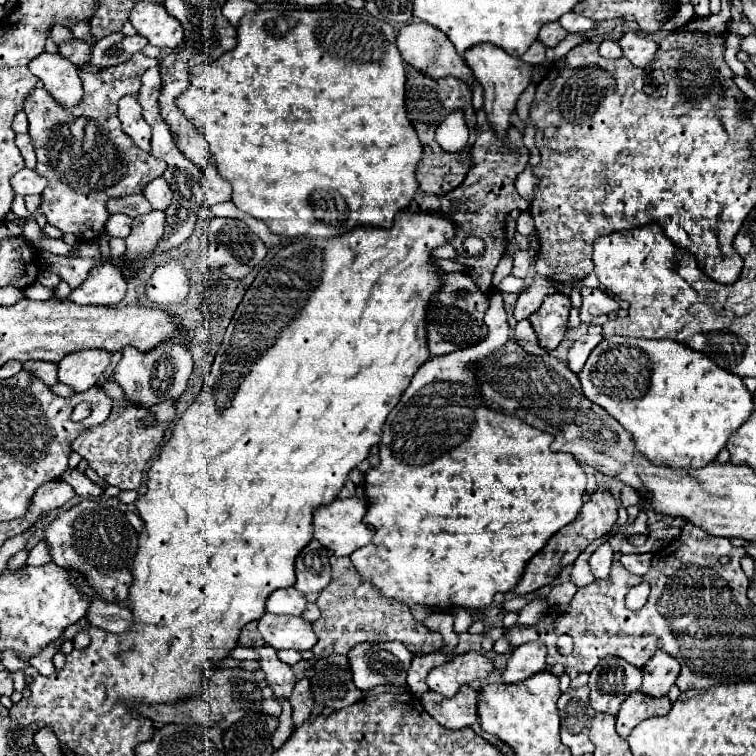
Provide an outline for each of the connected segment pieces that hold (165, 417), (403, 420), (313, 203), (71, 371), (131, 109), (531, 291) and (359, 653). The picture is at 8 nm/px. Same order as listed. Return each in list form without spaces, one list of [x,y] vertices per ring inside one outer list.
[[[107,381],[103,385],[103,391],[115,401],[115,407],[103,425],[91,427],[91,429],[83,431],[83,435],[79,435],[79,439],[75,439],[73,451],[77,451],[81,457],[85,457],[89,467],[105,483],[115,485],[119,489],[139,489],[143,469],[145,469],[149,457],[153,455],[155,447],[163,439],[169,423],[175,419],[175,403],[165,401],[165,403],[159,403],[149,409],[119,403],[119,401],[125,401],[123,391],[113,381]]]
[[[493,293],[489,297],[489,309],[485,313],[485,323],[489,325],[487,339],[483,339],[475,347],[467,347],[463,351],[455,351],[455,353],[443,355],[443,357],[433,357],[419,367],[419,371],[411,379],[411,385],[405,389],[405,393],[401,395],[401,401],[389,413],[387,421],[383,425],[383,437],[379,441],[379,459],[381,459],[379,465],[365,473],[365,495],[367,495],[369,509],[367,509],[363,523],[375,529],[375,537],[371,539],[371,543],[357,549],[351,555],[351,561],[357,569],[357,573],[361,573],[367,581],[371,581],[379,593],[383,593],[385,597],[399,599],[407,605],[419,603],[425,607],[441,607],[441,609],[455,609],[455,607],[485,609],[493,601],[495,593],[507,593],[519,583],[529,559],[533,555],[537,555],[537,551],[543,549],[543,545],[549,541],[549,537],[553,537],[561,527],[571,523],[579,515],[579,509],[583,505],[587,475],[585,475],[583,467],[575,461],[575,457],[571,453],[551,451],[549,445],[553,443],[553,435],[543,433],[543,431],[523,423],[519,417],[503,415],[503,413],[491,411],[483,405],[481,395],[479,395],[479,385],[473,377],[471,365],[475,365],[479,359],[495,353],[495,351],[501,351],[507,341],[509,325],[507,325],[507,313],[503,309],[501,293]]]
[[[267,9],[257,13],[247,13],[241,17],[237,27],[237,47],[229,53],[225,53],[221,59],[205,65],[197,65],[191,69],[191,83],[183,95],[177,99],[179,111],[193,123],[193,127],[207,139],[209,149],[215,155],[217,171],[221,177],[225,177],[233,187],[233,203],[253,215],[255,219],[265,221],[265,225],[285,237],[335,237],[343,235],[347,231],[353,231],[355,227],[381,227],[389,229],[393,225],[393,217],[397,211],[403,211],[413,195],[417,193],[417,181],[415,181],[415,169],[419,165],[419,159],[423,155],[423,147],[417,139],[415,129],[411,127],[405,111],[405,65],[399,55],[399,49],[395,45],[395,33],[393,27],[385,21],[379,21],[371,17],[369,13],[355,13],[341,19],[323,19],[321,21],[321,9],[317,11],[301,11],[301,9]]]
[[[85,349],[67,355],[59,361],[59,381],[69,385],[75,393],[95,387],[111,361],[111,353],[101,349]]]
[[[127,95],[119,101],[119,119],[121,119],[121,129],[133,139],[133,143],[141,151],[149,151],[151,127],[143,121],[137,95]]]
[[[535,279],[535,281],[531,281],[527,287],[525,287],[525,291],[521,291],[519,293],[519,299],[517,299],[517,303],[515,303],[515,319],[517,321],[521,321],[521,319],[527,319],[531,313],[535,313],[539,307],[541,307],[541,303],[543,303],[543,299],[547,297],[547,295],[551,295],[551,293],[555,293],[557,289],[555,289],[555,285],[549,281],[549,279]]]
[[[365,641],[349,653],[351,677],[357,689],[369,691],[377,685],[405,685],[411,651],[399,641]]]

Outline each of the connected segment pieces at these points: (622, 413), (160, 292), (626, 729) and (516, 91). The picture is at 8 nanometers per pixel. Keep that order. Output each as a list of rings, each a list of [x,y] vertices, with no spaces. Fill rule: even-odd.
[[[603,337],[603,343],[591,351],[585,367],[579,373],[583,393],[589,401],[603,407],[615,417],[627,431],[633,433],[633,441],[641,453],[655,465],[669,467],[705,467],[715,461],[717,453],[725,447],[729,435],[739,429],[741,423],[753,411],[753,395],[737,375],[729,375],[711,359],[691,347],[677,341],[637,339],[637,337]]]
[[[167,261],[167,265],[157,267],[147,283],[147,297],[159,305],[177,305],[187,299],[187,293],[189,293],[189,279],[187,271],[179,261]]]
[[[633,693],[627,703],[621,705],[619,713],[617,713],[617,733],[625,739],[633,727],[637,727],[641,721],[649,719],[649,717],[659,717],[659,715],[667,715],[671,709],[669,697],[649,697],[643,693]]]
[[[479,43],[479,47],[467,51],[467,55],[463,55],[463,59],[471,67],[473,75],[477,77],[477,81],[483,85],[483,99],[485,99],[483,109],[487,113],[489,123],[493,125],[493,129],[497,131],[499,137],[507,135],[507,129],[511,125],[509,119],[511,119],[511,113],[515,109],[515,101],[525,91],[525,87],[529,85],[533,67],[523,63],[517,57],[507,55],[501,47],[491,47],[491,43],[489,45],[487,43]]]

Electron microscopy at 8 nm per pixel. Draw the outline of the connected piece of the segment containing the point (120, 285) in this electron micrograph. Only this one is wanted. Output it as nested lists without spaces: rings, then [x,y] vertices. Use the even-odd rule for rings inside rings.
[[[103,263],[89,271],[81,287],[73,289],[69,299],[79,305],[117,305],[125,297],[127,281],[119,267]]]

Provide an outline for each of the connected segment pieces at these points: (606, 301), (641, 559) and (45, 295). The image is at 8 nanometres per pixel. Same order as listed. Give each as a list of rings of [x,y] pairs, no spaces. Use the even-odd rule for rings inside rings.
[[[583,287],[581,297],[583,297],[583,303],[581,303],[581,321],[583,323],[591,323],[593,317],[609,315],[619,309],[617,301],[613,297],[609,297],[607,293],[603,293],[601,289]]]
[[[631,553],[631,555],[621,555],[619,561],[623,563],[623,567],[629,573],[643,577],[647,573],[647,569],[649,569],[651,557],[653,557],[653,553]]]
[[[35,281],[33,285],[25,287],[25,297],[27,299],[51,299],[53,297],[53,289],[43,287],[39,281]]]

